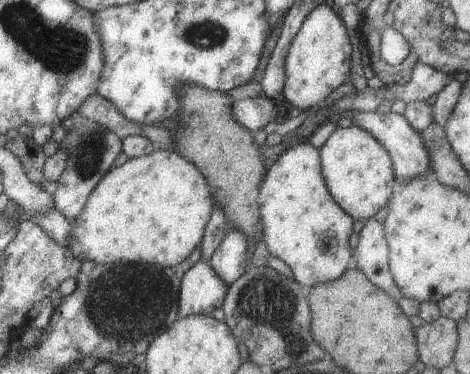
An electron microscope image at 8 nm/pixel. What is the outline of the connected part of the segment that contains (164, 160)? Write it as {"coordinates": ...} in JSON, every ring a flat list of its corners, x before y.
{"coordinates":[[154,149,146,156,127,159,99,179,76,219,68,220,71,230,67,247,81,262,127,262,134,265,142,262,144,265,172,267,199,247,213,205,208,183,190,161,172,150]]}

